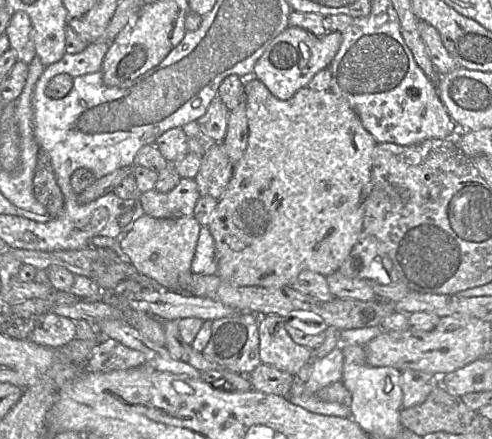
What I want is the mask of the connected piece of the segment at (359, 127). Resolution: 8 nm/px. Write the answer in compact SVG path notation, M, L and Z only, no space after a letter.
M257 78L245 79L246 115L249 128L248 144L243 157L234 165L233 176L218 200L208 229L214 239L217 256L217 275L234 286L260 286L278 288L290 286L303 270L310 270L325 277L337 271L349 255L363 231L365 201L371 189L371 172L377 141L364 128L360 118L346 100L332 91L316 91L309 87L298 90L290 99L280 100Z

